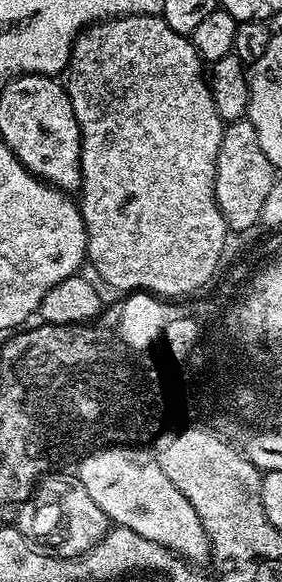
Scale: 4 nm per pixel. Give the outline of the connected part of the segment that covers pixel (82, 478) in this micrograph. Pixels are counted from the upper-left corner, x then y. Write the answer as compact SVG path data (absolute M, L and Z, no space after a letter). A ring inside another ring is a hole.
M131 447L106 448L96 448L80 460L83 462L79 465L77 480L85 487L85 491L89 491L89 499L93 499L93 503L97 503L97 507L105 511L108 522L129 531L137 531L137 535L145 535L145 539L161 543L161 547L173 551L188 563L208 560L211 557L211 540L207 538L205 527L197 511L193 509L193 503L189 503L189 499L185 499L183 492L173 487L173 483L169 483L169 475L161 471L158 460L138 461L135 458L136 450Z

